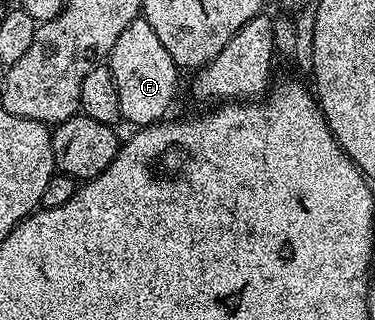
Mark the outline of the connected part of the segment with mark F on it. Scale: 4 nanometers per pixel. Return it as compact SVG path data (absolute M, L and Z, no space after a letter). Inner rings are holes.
M139 19L124 27L120 39L116 39L112 47L108 64L116 83L120 118L123 122L131 121L134 127L145 127L163 120L169 114L166 112L174 101L180 70L146 20Z

